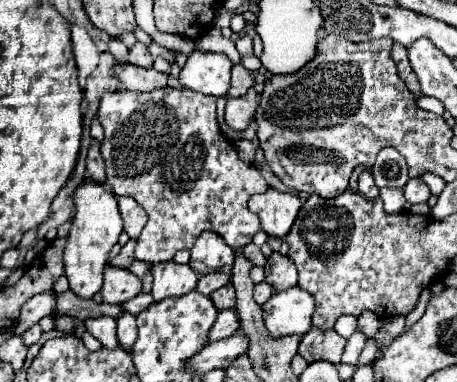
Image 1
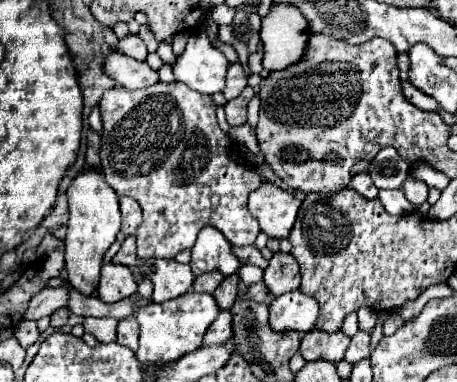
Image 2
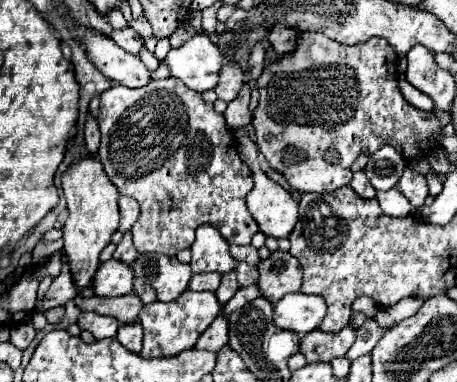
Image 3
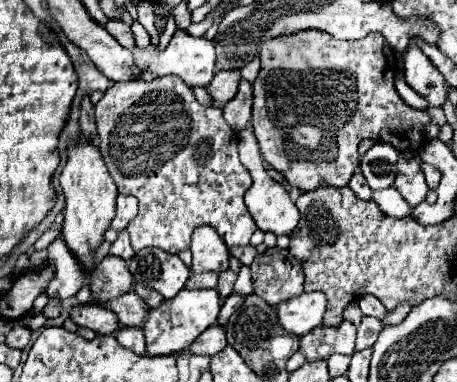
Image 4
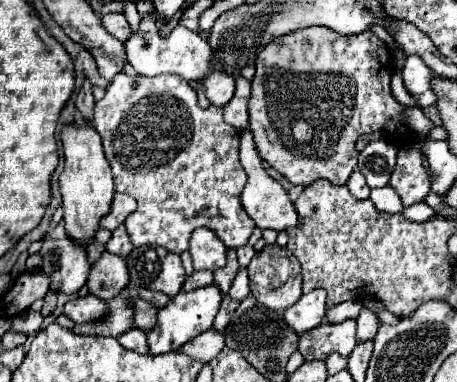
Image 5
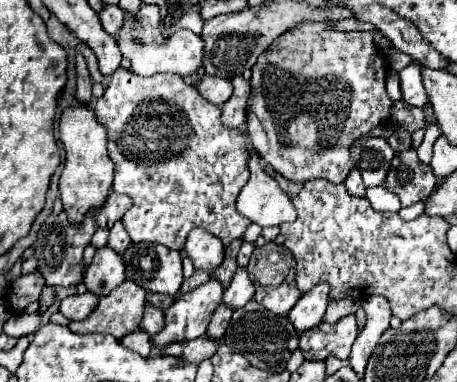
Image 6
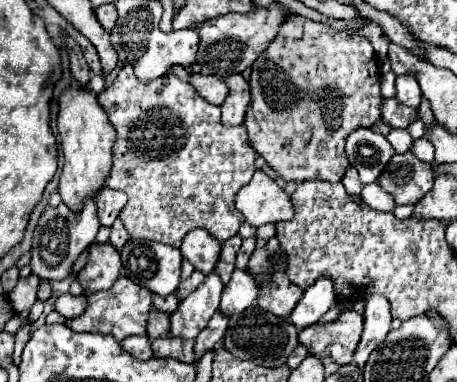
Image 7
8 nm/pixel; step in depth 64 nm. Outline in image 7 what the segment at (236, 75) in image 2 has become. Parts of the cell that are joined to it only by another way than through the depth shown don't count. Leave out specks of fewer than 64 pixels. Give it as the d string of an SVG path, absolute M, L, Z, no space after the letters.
M190 74L188 82L198 90L198 94L204 100L208 100L208 102L212 102L216 106L220 106L224 102L224 98L228 96L228 88L226 88L222 78L204 76L204 74Z

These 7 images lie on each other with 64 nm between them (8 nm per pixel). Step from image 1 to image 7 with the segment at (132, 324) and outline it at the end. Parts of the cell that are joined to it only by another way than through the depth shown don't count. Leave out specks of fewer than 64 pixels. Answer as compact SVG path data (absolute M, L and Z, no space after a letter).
M130 336L126 340L120 342L120 346L130 354L136 356L138 360L148 360L152 358L152 348L150 348L150 340L146 336Z

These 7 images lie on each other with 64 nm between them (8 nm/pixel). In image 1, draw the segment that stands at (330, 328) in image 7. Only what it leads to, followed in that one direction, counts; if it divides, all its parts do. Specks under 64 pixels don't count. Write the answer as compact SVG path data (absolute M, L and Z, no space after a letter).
M310 328L310 332L302 336L298 354L306 362L328 360L332 364L338 364L344 354L344 346L346 346L346 338L342 338L336 330Z

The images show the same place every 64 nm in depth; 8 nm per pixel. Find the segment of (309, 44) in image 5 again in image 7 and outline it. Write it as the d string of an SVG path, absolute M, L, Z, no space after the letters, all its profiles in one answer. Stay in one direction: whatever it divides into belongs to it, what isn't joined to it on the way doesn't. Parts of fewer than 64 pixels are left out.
M288 14L272 44L254 62L250 92L254 116L248 110L244 120L250 144L286 182L340 182L350 166L344 152L348 134L380 120L380 72L370 40L332 32L300 14Z

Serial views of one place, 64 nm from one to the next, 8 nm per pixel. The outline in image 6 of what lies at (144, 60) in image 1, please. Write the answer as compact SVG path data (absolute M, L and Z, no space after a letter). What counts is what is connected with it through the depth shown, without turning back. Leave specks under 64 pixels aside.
M104 6L104 8L98 12L98 16L100 16L100 22L102 22L104 30L106 30L108 34L116 36L118 28L122 26L122 16L124 16L122 10L120 10L118 6Z

